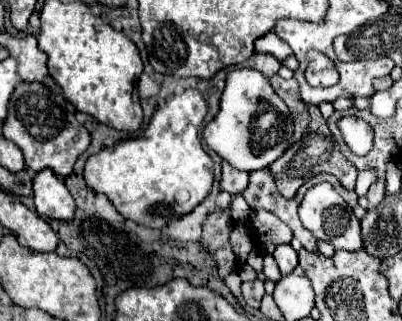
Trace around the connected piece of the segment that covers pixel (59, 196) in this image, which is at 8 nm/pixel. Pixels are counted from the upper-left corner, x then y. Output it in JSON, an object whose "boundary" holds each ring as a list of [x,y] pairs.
{"boundary":[[[41,170],[33,178],[33,192],[37,200],[37,214],[41,218],[55,218],[69,222],[75,216],[75,200],[65,182],[51,170]]]}

